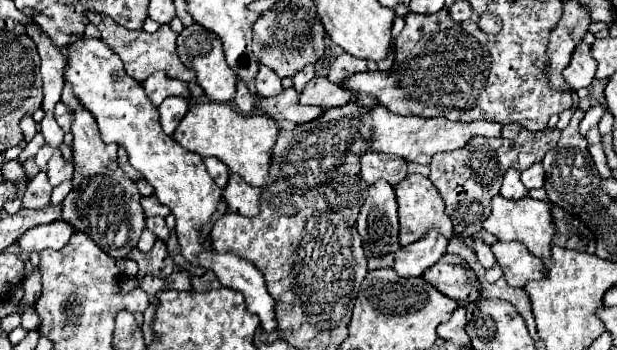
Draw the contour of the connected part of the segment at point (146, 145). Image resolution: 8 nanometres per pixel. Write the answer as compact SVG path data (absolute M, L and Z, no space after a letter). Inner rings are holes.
M77 37L77 41L69 43L67 67L63 71L65 81L71 85L73 95L79 103L97 119L101 139L105 143L117 143L127 149L129 163L143 173L143 177L155 187L155 197L171 209L177 221L177 239L181 245L181 253L193 265L211 269L223 287L241 291L247 303L247 309L259 315L263 329L275 329L275 311L273 297L265 287L263 273L257 267L247 265L245 259L233 253L211 253L209 247L199 243L199 227L207 223L217 209L221 199L221 189L209 177L203 157L183 149L173 137L165 135L159 125L159 111L151 105L151 99L145 95L141 83L129 77L123 69L123 61L117 53L109 49L101 39L95 37Z

